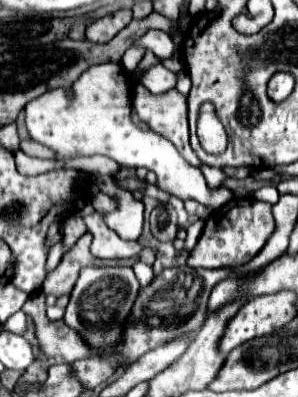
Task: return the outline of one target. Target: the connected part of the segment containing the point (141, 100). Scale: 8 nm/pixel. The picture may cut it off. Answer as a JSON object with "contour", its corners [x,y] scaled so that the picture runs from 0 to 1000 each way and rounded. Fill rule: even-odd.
{"contour":[[[456,217],[443,262],[470,302],[490,307],[497,322],[564,348],[638,418],[678,423],[671,398],[638,368],[624,242],[611,242],[597,227],[564,232],[564,242],[510,242],[510,232],[497,232],[483,217]]]}

